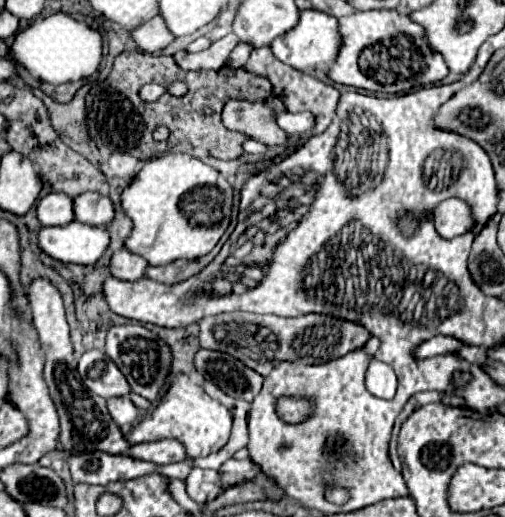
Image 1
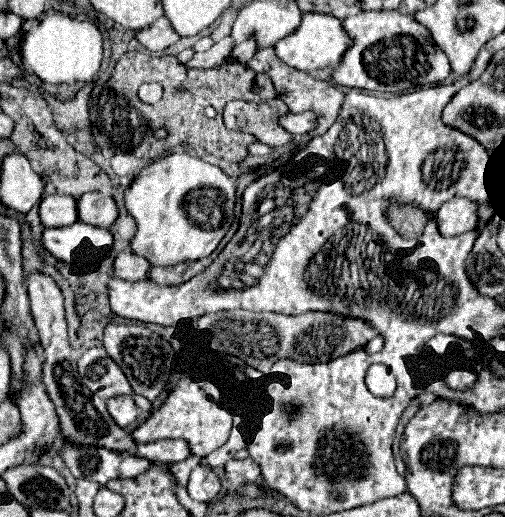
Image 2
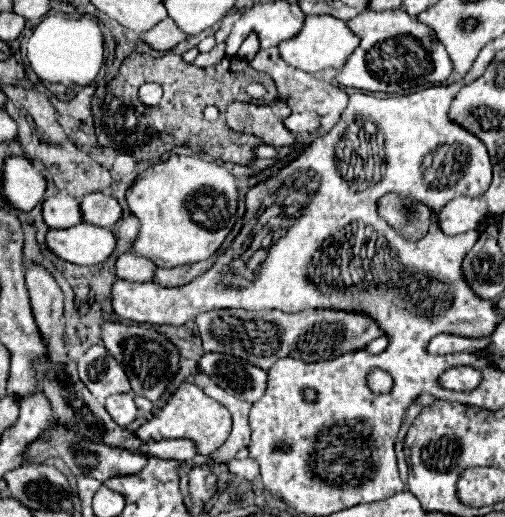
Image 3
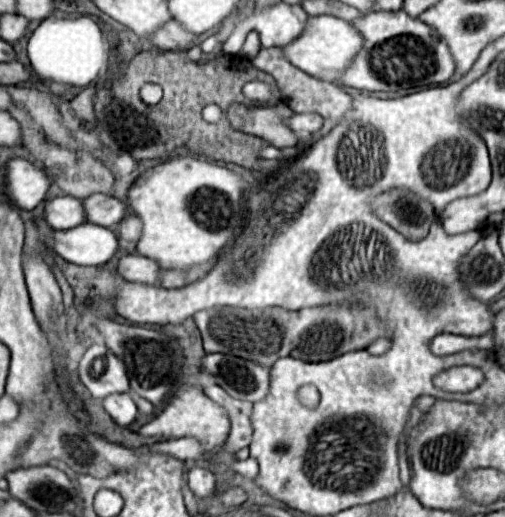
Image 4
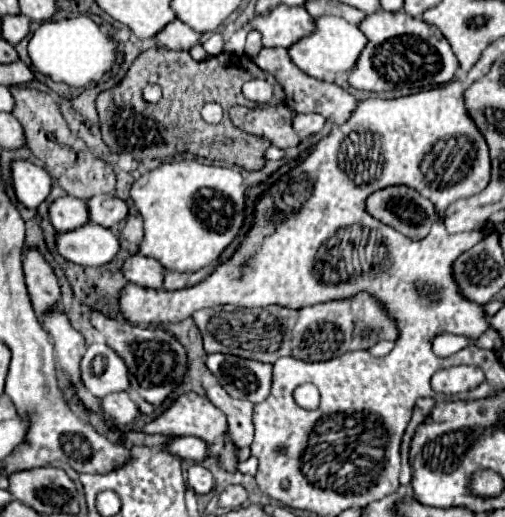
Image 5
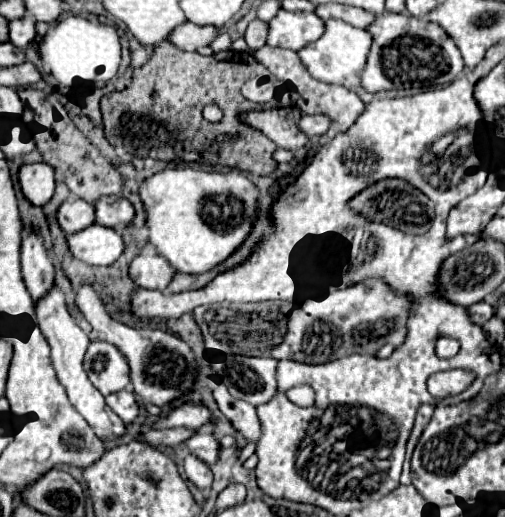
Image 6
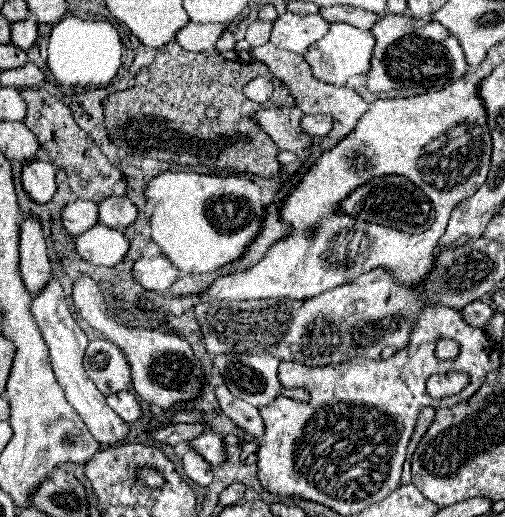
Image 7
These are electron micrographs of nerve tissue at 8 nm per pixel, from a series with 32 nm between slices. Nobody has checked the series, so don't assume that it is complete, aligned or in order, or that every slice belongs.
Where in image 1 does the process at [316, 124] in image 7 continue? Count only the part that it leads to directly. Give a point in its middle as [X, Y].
[293, 123]

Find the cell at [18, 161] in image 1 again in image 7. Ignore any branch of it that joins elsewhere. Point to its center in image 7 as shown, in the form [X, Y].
[39, 178]

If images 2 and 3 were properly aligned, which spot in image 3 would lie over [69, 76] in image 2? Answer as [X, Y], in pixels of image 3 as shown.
[69, 76]

